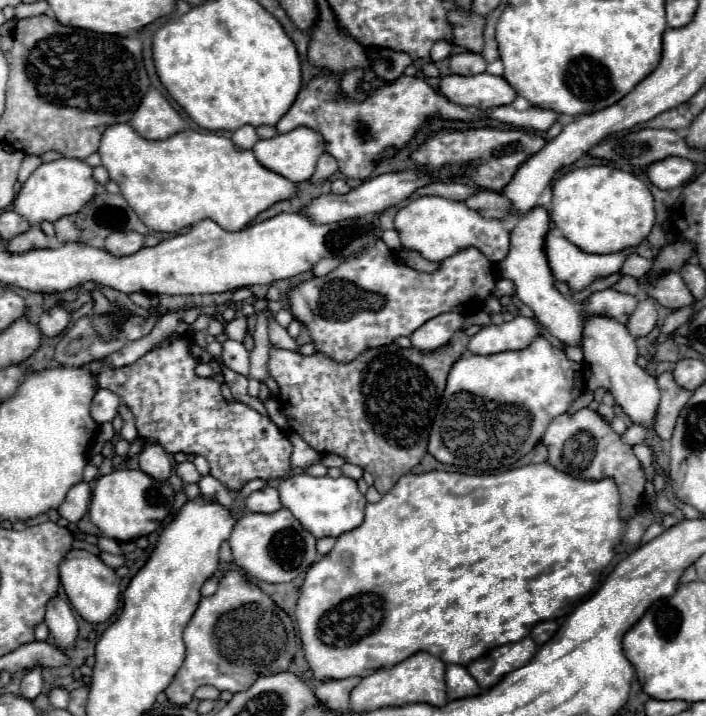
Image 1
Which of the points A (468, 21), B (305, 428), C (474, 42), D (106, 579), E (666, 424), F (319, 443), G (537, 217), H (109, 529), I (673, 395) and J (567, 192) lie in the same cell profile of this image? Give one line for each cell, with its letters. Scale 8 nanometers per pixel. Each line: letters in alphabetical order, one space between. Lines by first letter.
A C
B F
D
E I
G
H
J

